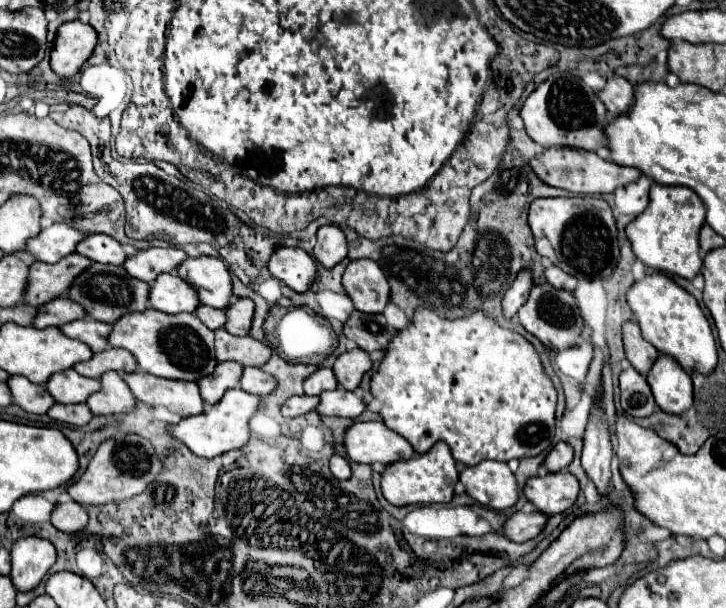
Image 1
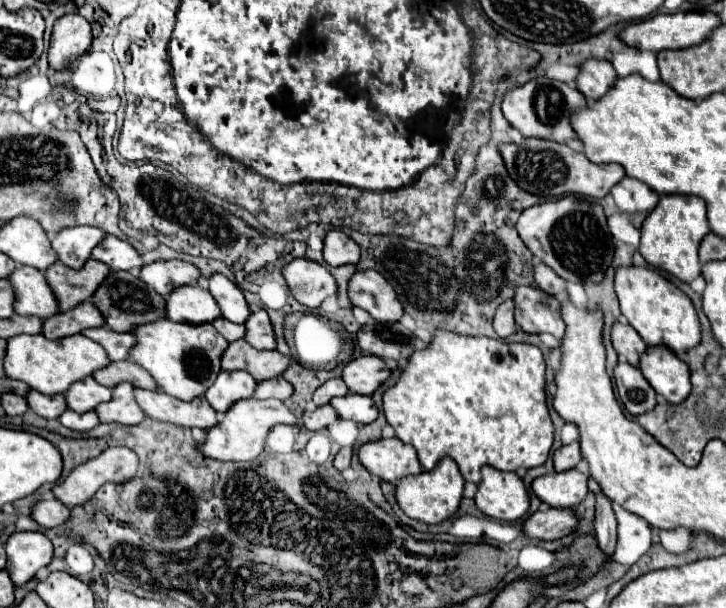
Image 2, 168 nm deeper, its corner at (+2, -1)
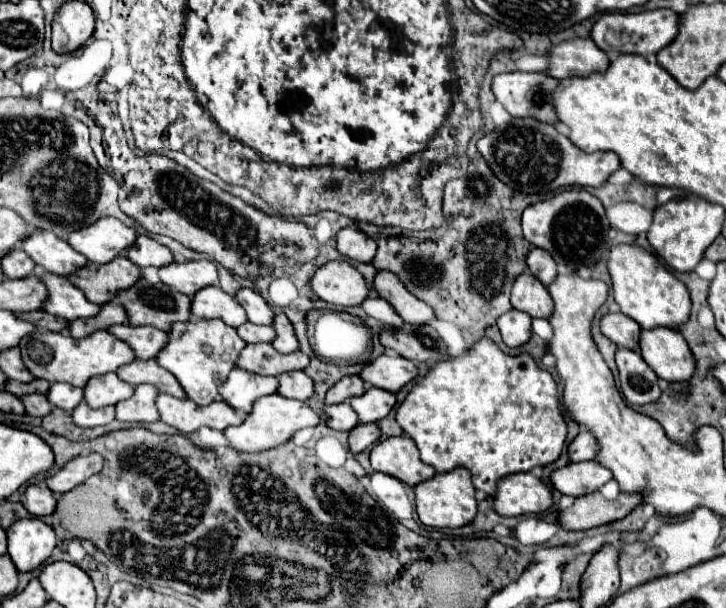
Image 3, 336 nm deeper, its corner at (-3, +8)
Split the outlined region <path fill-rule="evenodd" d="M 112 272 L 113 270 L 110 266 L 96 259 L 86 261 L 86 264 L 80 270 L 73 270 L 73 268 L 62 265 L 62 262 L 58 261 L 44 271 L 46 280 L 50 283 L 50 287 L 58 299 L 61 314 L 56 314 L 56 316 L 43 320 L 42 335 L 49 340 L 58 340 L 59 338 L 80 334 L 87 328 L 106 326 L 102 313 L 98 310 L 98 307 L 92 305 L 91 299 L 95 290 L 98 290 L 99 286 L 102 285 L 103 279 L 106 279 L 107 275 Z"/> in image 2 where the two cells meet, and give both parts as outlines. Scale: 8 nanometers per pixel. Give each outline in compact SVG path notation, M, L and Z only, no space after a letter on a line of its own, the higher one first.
M91 259L80 270L73 270L58 261L44 271L44 275L58 299L59 310L67 311L81 302L91 301L95 290L112 272L104 262Z
M92 301L81 302L72 310L61 311L43 320L42 335L49 340L58 340L80 334L87 328L99 328L106 326L106 321L98 307L92 305Z

